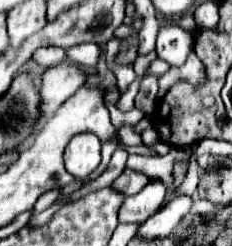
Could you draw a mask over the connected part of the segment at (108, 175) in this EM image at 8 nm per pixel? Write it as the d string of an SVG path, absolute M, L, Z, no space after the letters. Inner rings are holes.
M117 149L117 151L113 153L113 157L111 157L109 167L107 167L95 181L91 181L93 189L109 187L109 185L123 173L123 169L125 169L125 161L127 161L127 153L125 153L123 149Z

